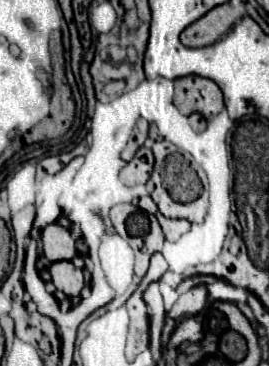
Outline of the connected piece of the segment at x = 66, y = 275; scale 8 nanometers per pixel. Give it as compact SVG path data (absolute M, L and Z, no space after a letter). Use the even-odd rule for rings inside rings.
M57 261L51 263L51 279L57 291L67 295L69 299L77 297L83 289L83 273L73 267L71 261Z

